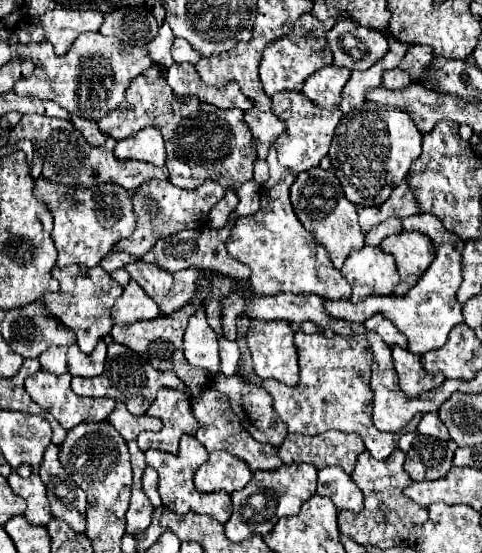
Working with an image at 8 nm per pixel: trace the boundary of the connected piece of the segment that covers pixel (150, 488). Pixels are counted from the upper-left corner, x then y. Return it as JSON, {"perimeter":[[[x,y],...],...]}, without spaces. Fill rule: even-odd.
{"perimeter":[[[147,467],[145,475],[143,475],[143,489],[149,495],[153,507],[161,507],[161,499],[159,499],[159,493],[157,493],[157,473],[151,467]]]}

